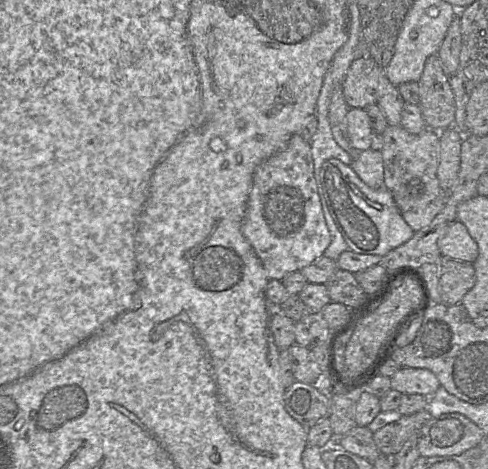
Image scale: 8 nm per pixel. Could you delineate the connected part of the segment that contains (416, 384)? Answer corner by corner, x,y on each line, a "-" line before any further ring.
402,367
391,378
391,388
402,394
432,396
440,387
436,375
423,368

